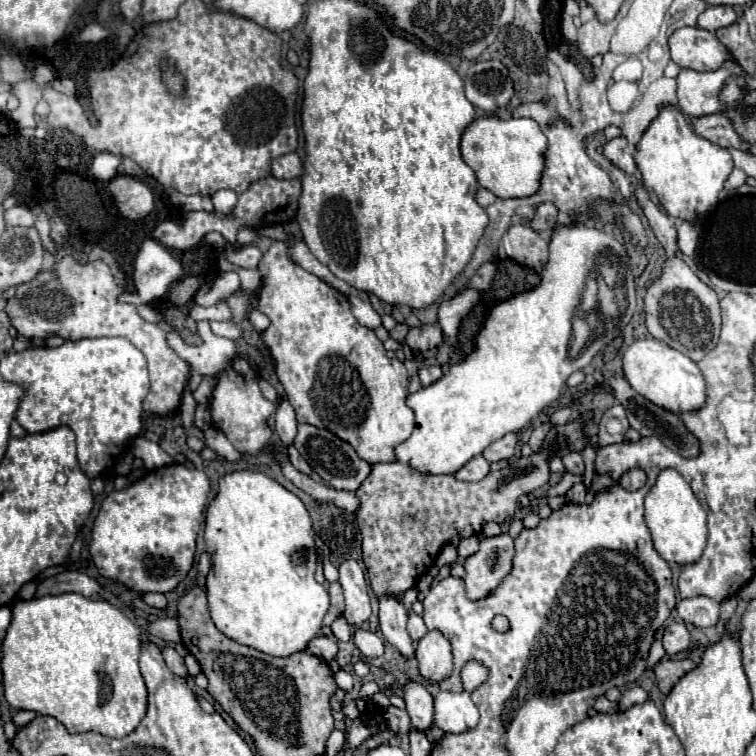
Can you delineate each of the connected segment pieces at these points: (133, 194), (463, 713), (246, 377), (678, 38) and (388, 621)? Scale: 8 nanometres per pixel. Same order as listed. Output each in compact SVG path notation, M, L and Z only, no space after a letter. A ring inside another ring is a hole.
M116 176L106 186L106 190L114 196L116 206L122 212L122 216L130 220L144 218L154 208L152 188L144 180L138 180L132 176Z
M440 690L434 700L434 706L434 724L448 734L460 734L476 728L478 724L478 708L474 706L468 692L454 694Z
M234 358L228 366L218 374L218 382L212 392L210 412L212 422L220 428L232 446L244 454L262 454L266 446L272 442L272 430L266 420L274 414L276 404L266 400L258 388L258 374L250 368L244 358Z
M684 26L670 36L672 60L680 68L692 70L718 70L722 62L730 58L726 46L716 38L714 32Z
M386 596L380 600L380 632L404 658L414 656L414 644L406 632L406 608L400 600Z

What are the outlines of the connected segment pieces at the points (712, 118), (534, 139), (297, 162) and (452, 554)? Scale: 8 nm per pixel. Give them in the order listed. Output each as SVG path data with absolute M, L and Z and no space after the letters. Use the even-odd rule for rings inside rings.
M720 112L720 114L710 114L710 116L702 116L696 122L692 122L694 130L704 136L706 140L724 146L724 148L736 148L736 150L748 150L748 142L744 142L740 138L740 134L736 134L734 126L732 126L732 118L728 118L728 114Z
M482 116L466 126L460 140L462 158L476 172L478 184L492 190L498 198L524 198L540 188L546 146L548 140L532 118L502 120Z
M286 154L272 162L274 178L296 178L302 174L302 160L298 154Z
M448 544L448 546L440 552L440 556L436 558L436 566L442 568L444 564L454 564L456 558L458 558L458 554L456 554L456 546L454 546L454 544Z

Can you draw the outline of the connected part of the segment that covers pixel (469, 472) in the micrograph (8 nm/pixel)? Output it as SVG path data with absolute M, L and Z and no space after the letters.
M474 456L462 470L458 470L454 476L456 480L464 482L478 482L490 472L490 462L484 456Z

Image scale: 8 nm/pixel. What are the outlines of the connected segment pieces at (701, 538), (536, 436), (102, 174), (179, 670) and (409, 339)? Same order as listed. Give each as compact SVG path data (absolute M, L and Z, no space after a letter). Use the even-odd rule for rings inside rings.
M672 468L658 474L656 484L646 494L646 524L652 532L658 554L668 562L692 564L696 562L706 546L706 512L696 500L688 482Z
M544 422L544 424L540 424L540 426L536 426L532 430L530 440L528 440L528 444L530 444L532 450L538 450L542 446L542 442L544 442L544 438L546 438L546 434L548 434L550 428L552 428L552 422Z
M100 154L94 158L91 174L96 180L108 182L116 176L116 168L120 164L120 159L110 154Z
M168 648L168 650L164 650L162 654L164 654L164 660L166 660L166 666L168 666L176 676L188 678L188 670L186 670L186 666L184 666L184 658L182 658L176 650Z
M422 326L422 328L410 328L406 336L406 344L414 352L426 352L432 348L438 348L444 342L444 334L440 326Z

